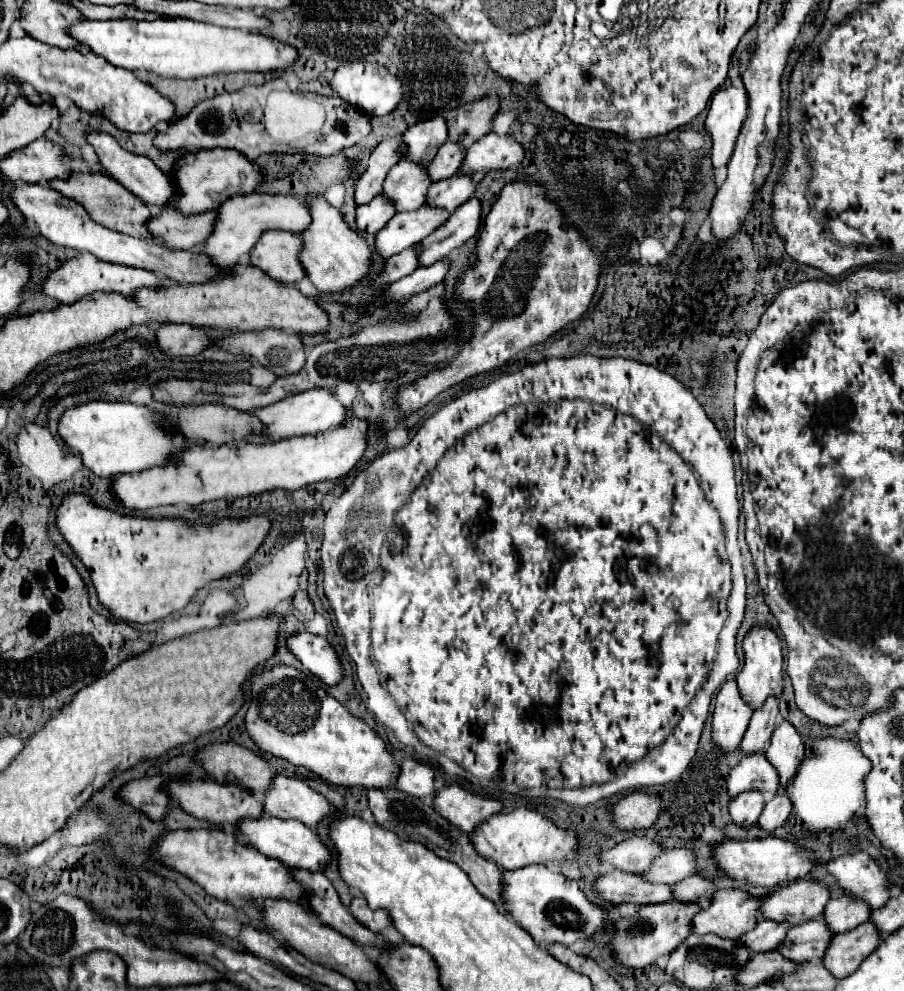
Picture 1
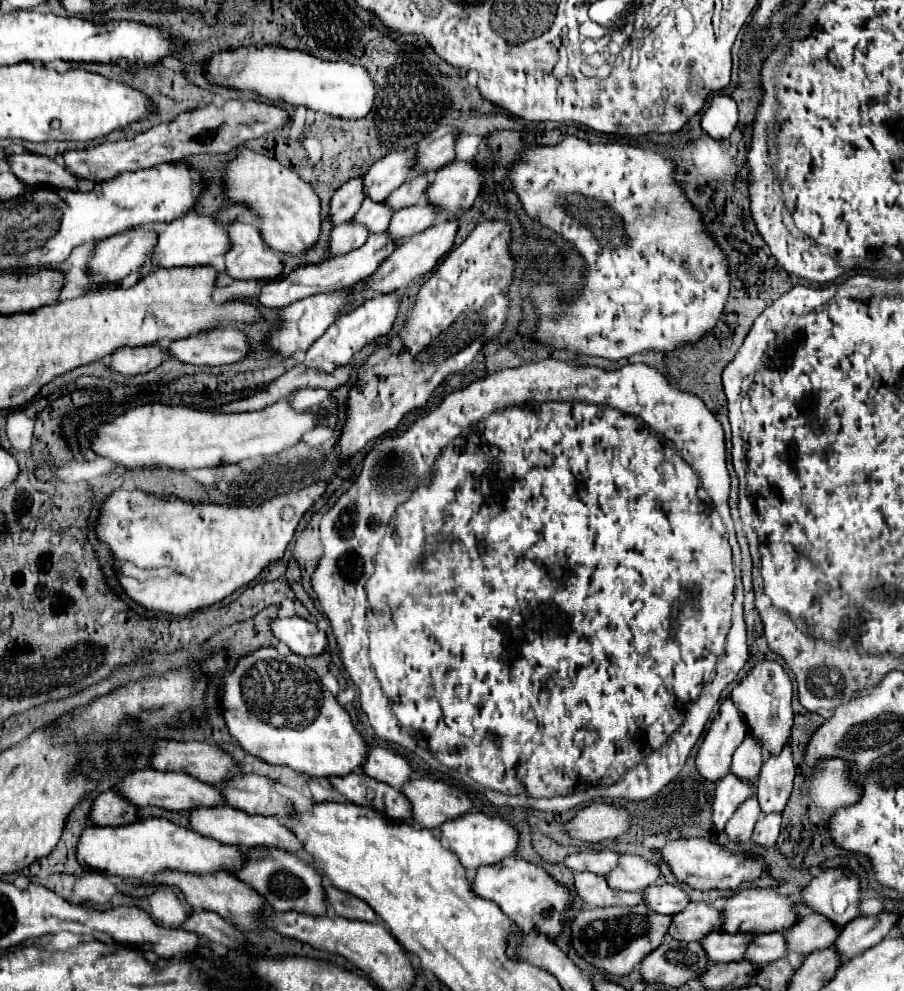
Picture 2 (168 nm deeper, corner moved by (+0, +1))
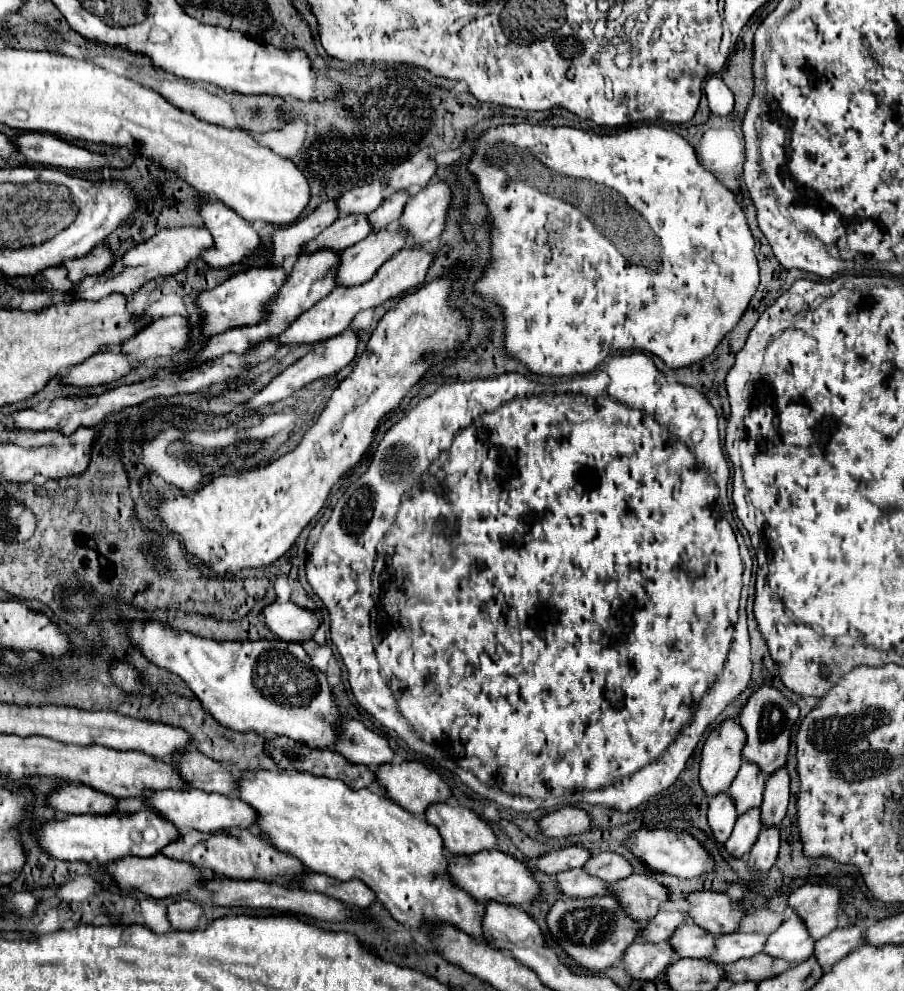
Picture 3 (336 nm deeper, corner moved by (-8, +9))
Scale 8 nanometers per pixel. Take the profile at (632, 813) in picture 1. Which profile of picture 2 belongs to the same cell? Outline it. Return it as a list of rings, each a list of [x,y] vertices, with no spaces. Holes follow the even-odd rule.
[[[592,803],[578,811],[578,815],[566,823],[566,831],[574,839],[582,841],[604,841],[616,839],[630,829],[632,815],[624,807],[608,803]]]

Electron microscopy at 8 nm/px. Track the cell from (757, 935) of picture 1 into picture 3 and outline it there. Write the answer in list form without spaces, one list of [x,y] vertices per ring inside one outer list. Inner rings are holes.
[[[684,923],[670,935],[668,945],[680,959],[684,957],[704,959],[706,951],[710,951],[710,947],[714,945],[714,935],[706,935],[706,931],[694,927],[694,923]]]

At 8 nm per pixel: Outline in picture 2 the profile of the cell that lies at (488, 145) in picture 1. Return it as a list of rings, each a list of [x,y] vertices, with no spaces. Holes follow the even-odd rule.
[[[452,161],[438,169],[428,187],[428,201],[438,205],[440,211],[454,215],[456,207],[466,211],[478,197],[484,183],[482,167],[472,161]]]

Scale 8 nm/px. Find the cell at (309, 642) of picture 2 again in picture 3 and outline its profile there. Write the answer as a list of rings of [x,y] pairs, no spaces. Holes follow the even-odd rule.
[[[270,603],[262,609],[264,625],[282,641],[310,641],[318,629],[318,619],[312,611],[296,603]]]

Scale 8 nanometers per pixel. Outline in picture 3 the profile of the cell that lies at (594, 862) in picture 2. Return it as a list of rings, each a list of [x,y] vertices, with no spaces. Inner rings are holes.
[[[562,847],[550,853],[544,853],[542,857],[538,857],[538,871],[554,875],[560,871],[568,871],[568,869],[576,869],[582,867],[582,863],[586,863],[586,859],[590,857],[588,849],[582,847]]]

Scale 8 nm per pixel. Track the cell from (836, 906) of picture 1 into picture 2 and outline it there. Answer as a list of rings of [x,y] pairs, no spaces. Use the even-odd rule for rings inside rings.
[[[810,913],[802,917],[786,935],[788,939],[788,951],[796,953],[812,953],[816,949],[824,949],[836,943],[838,935],[842,933],[842,927],[826,919],[824,915]]]

